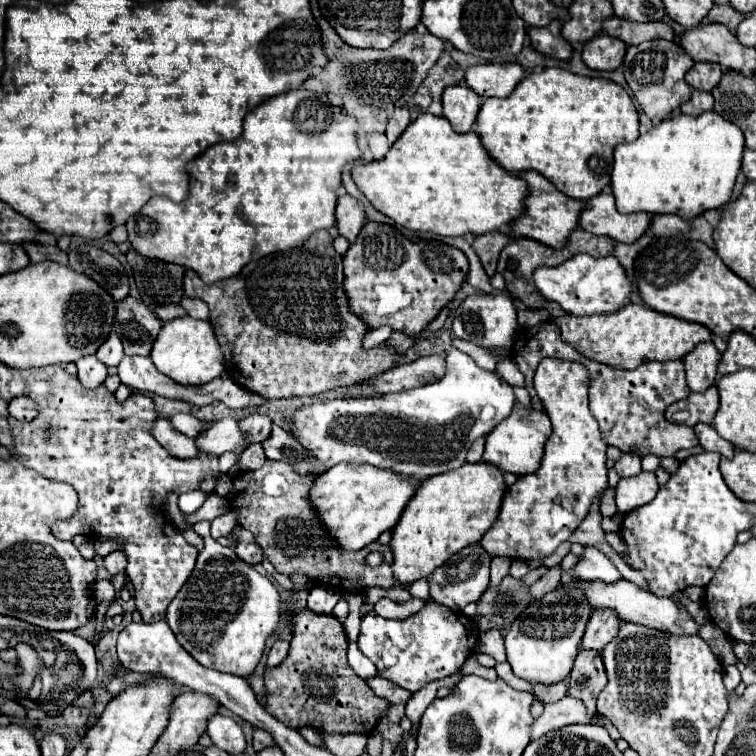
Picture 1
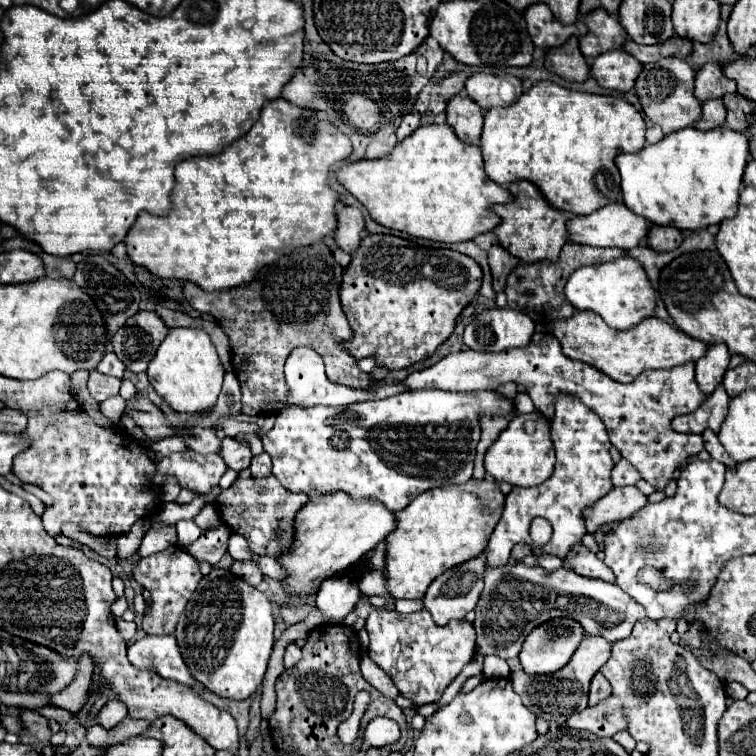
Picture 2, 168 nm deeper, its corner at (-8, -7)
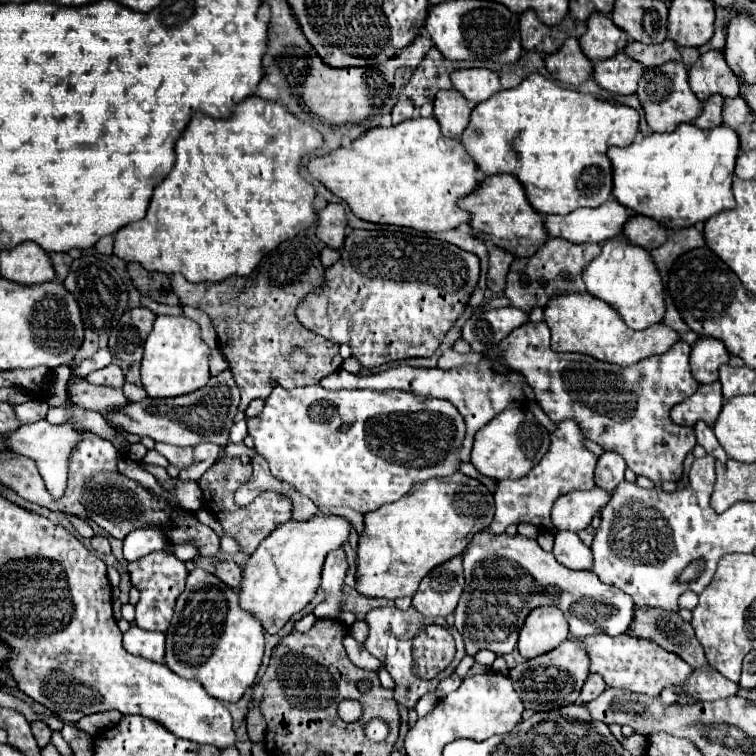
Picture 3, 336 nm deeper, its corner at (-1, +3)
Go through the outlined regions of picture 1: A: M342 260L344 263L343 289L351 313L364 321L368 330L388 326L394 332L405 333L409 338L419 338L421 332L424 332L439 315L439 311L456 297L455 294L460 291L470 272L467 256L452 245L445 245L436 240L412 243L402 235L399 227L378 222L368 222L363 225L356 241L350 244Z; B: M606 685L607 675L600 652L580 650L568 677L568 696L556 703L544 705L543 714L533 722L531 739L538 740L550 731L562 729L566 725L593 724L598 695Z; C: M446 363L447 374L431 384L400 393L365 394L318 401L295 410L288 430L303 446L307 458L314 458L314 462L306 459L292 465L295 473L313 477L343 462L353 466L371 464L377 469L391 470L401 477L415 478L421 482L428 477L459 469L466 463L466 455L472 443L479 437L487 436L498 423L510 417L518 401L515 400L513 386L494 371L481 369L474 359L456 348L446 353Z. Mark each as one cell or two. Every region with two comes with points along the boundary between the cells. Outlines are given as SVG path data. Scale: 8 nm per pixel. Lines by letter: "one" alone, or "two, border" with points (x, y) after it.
A: one
B: two, border (568, 696), (578, 698), (592, 716)
C: one

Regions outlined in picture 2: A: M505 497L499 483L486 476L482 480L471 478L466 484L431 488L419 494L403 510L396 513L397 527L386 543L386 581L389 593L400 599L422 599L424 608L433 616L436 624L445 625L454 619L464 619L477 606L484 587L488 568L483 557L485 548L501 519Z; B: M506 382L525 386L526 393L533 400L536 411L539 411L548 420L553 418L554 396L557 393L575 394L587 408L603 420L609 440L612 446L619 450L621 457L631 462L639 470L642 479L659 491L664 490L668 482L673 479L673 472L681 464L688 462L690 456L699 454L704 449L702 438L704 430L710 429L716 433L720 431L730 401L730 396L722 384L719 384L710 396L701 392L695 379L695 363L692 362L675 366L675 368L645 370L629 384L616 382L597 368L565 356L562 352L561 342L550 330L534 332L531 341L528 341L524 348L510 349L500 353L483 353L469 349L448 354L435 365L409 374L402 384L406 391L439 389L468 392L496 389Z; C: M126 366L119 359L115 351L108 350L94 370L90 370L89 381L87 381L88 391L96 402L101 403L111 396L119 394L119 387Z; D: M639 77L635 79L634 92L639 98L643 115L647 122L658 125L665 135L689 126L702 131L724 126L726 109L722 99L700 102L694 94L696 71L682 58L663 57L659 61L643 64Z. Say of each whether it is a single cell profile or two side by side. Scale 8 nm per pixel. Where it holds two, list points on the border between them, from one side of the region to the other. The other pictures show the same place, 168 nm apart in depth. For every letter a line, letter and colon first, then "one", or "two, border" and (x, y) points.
A: two, border (482, 556), (480, 554), (476, 555), (443, 571), (428, 586), (422, 598)
B: two, border (706, 396), (693, 411), (679, 414), (671, 421), (671, 426), (679, 432), (701, 435)
C: two, border (95, 369), (108, 375), (121, 379)
D: two, border (702, 103), (701, 115), (694, 125)

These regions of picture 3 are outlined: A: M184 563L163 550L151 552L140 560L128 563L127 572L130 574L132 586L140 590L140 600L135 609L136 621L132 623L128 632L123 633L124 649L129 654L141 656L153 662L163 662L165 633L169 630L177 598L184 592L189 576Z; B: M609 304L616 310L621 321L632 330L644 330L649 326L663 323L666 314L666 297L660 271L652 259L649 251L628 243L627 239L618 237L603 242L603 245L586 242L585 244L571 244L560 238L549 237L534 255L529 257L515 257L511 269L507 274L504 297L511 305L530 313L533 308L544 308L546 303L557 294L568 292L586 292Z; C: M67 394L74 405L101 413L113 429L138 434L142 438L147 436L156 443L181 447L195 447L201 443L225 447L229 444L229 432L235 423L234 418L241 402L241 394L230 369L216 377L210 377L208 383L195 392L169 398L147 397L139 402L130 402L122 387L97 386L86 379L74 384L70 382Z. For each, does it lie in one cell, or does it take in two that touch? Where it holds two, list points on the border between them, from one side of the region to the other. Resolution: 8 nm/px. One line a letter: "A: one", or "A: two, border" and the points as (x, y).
A: two, border (134, 623), (144, 629), (164, 633)
B: two, border (602, 245), (600, 253), (583, 270), (582, 279), (587, 290)
C: two, border (129, 401), (118, 408), (102, 414)

